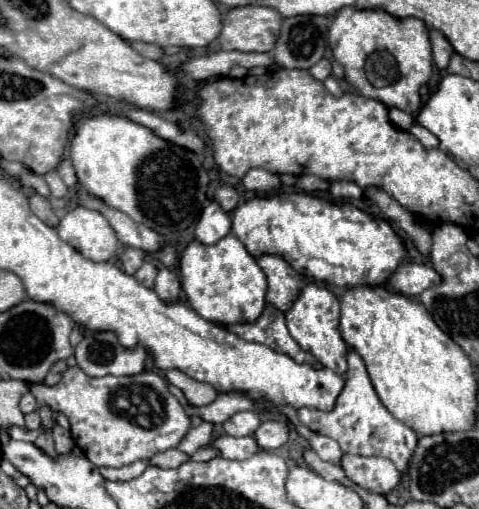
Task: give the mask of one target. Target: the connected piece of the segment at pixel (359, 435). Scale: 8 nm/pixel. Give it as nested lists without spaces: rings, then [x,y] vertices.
[[[356,351],[348,353],[346,385],[344,385],[344,391],[338,395],[334,409],[330,413],[322,413],[322,411],[316,411],[316,409],[300,409],[298,417],[312,431],[336,439],[344,453],[386,457],[400,471],[404,471],[408,467],[408,461],[410,461],[410,457],[414,453],[414,447],[416,447],[416,441],[418,441],[418,435],[410,427],[400,423],[382,405],[382,401],[378,399],[378,395],[376,395],[376,391],[374,391],[374,387],[368,379],[364,361],[360,359],[360,355]]]

